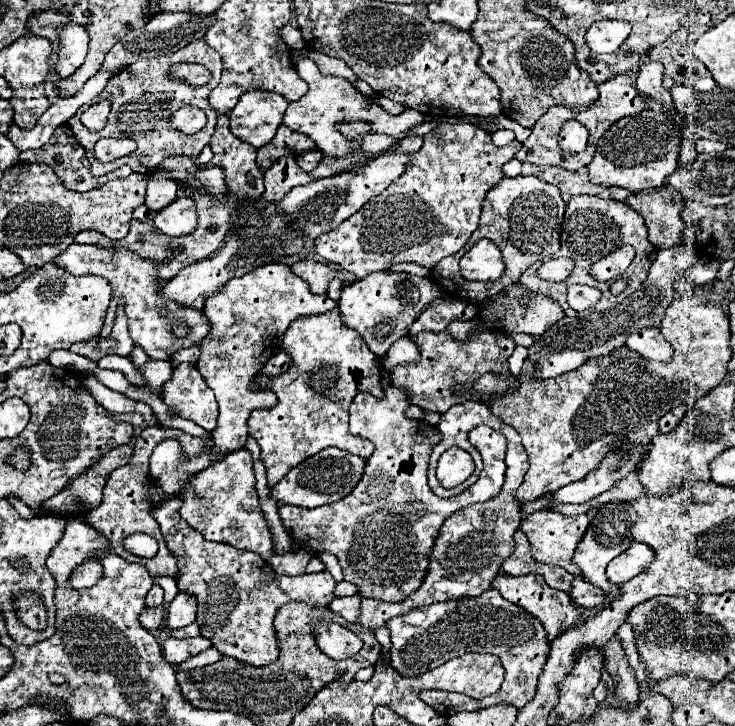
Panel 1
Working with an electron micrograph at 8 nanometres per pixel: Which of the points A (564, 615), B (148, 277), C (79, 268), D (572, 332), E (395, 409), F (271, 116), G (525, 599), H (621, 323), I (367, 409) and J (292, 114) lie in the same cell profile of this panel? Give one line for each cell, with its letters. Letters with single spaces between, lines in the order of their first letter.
A G
B C
D H
E I
F
J

